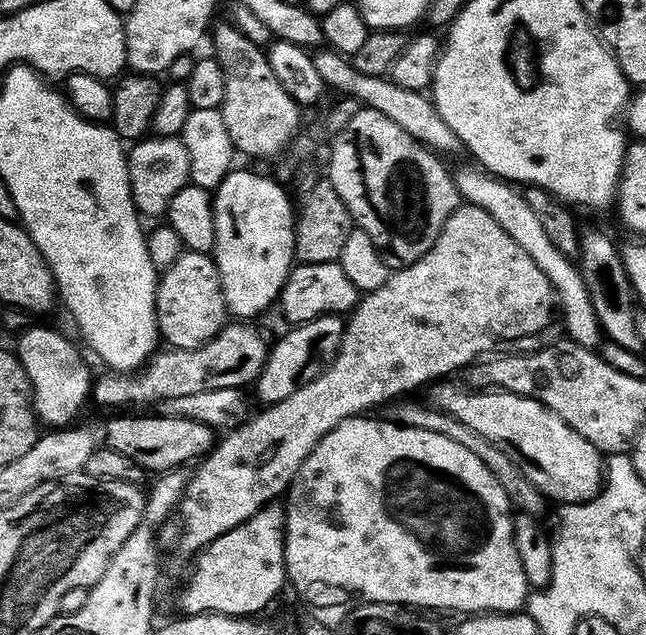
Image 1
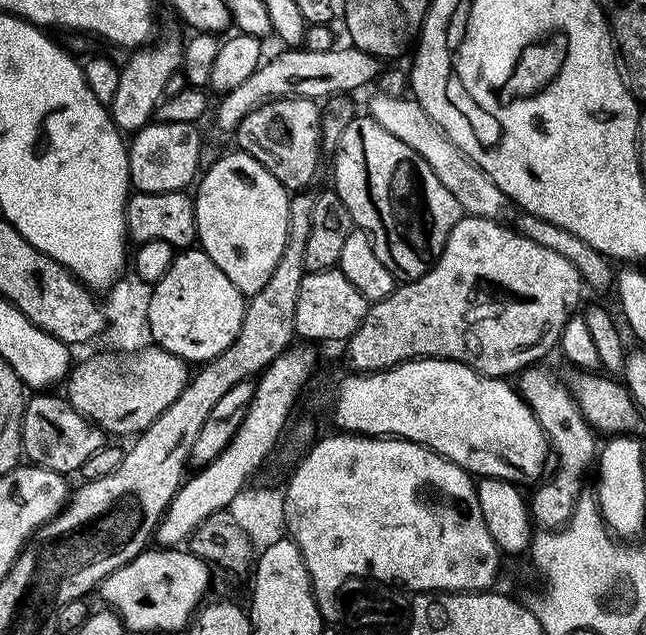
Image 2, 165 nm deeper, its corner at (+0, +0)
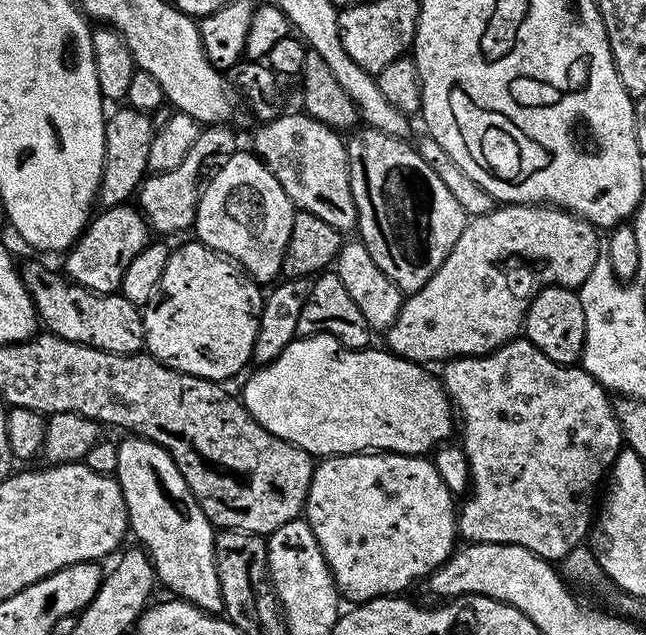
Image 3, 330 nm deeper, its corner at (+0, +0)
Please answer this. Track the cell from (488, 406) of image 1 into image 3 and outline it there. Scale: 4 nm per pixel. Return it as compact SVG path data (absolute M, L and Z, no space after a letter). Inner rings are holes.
M326 334L301 336L292 340L274 362L255 371L242 391L245 410L270 434L306 450L314 458L354 456L358 452L424 456L453 439L454 407L441 381L432 377L425 365L403 360L387 350L379 352L375 346L353 350Z

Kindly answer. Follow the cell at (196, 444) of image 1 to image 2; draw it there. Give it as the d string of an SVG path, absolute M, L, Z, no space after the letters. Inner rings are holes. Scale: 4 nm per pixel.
M32 394L27 397L20 427L22 456L29 465L61 474L79 473L80 468L106 443L106 433L70 406L63 395Z

